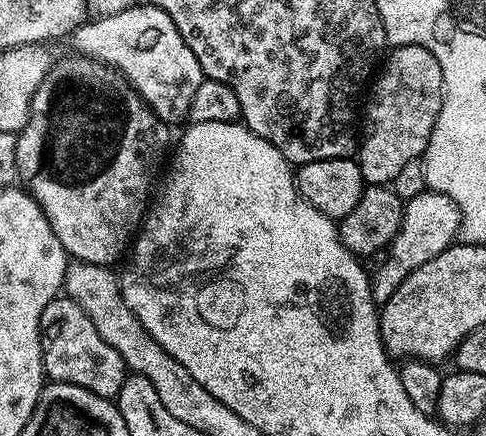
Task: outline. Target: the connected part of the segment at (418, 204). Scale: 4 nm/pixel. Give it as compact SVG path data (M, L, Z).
M427 188L420 196L409 199L402 212L402 228L385 255L387 258L379 264L378 271L373 271L370 279L370 291L375 303L388 301L392 292L396 292L396 288L400 288L400 284L404 284L404 280L408 280L408 276L420 268L420 264L428 264L428 260L440 256L440 252L455 245L461 223L460 208L456 208L448 196Z

